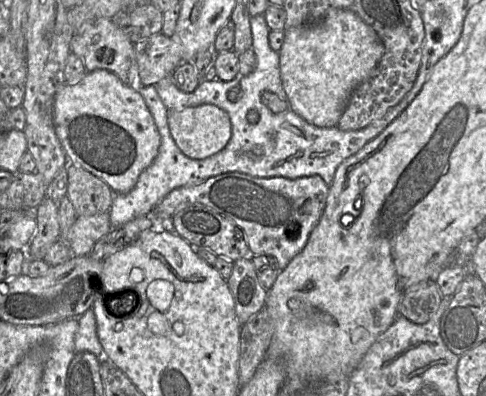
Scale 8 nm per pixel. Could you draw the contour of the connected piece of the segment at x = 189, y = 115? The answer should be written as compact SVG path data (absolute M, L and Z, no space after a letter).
M213 104L186 107L180 111L168 110L171 135L181 152L192 159L205 159L222 150L232 135L229 115Z

